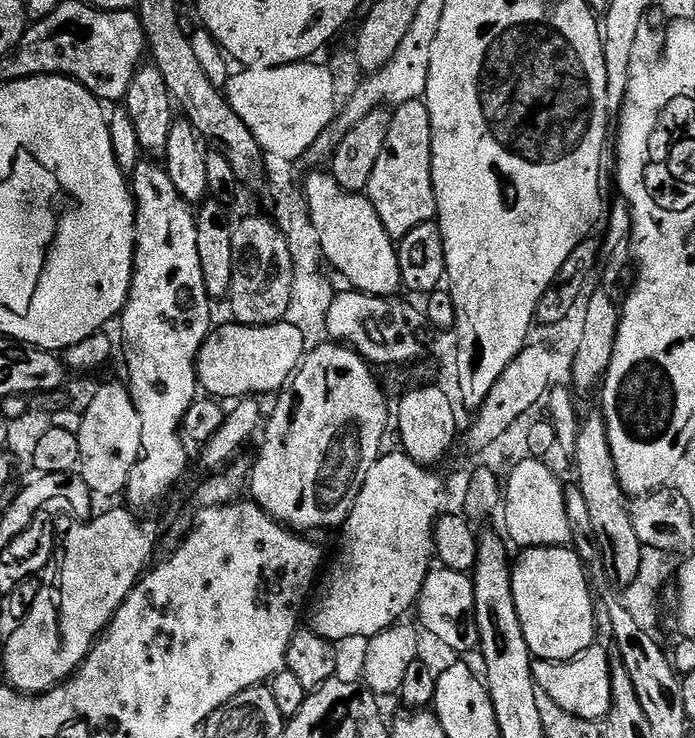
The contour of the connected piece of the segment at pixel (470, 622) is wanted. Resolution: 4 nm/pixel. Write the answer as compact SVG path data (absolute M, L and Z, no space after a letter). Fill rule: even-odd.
M436 566L424 579L420 598L414 605L415 615L420 615L419 627L437 636L448 648L456 652L477 651L480 631L476 625L476 603L471 575L467 572L455 572L443 566Z

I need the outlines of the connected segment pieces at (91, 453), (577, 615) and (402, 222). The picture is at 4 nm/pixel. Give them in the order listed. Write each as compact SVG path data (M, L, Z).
M123 383L120 384L104 384L93 394L84 412L84 421L78 427L78 472L84 477L89 490L100 498L111 498L119 492L121 495L127 489L130 470L134 470L142 446L142 418L138 418L131 391Z
M550 547L550 548L525 548L519 553L520 561L515 561L512 569L512 589L514 590L514 606L518 610L518 618L522 622L522 634L526 638L526 646L536 660L554 660L563 662L572 660L578 654L582 654L587 648L593 647L597 643L596 640L596 608L592 605L594 599L593 589L590 587L590 579L586 571L585 563L580 560L577 551L571 547Z
M423 99L401 104L392 112L390 134L386 134L386 146L382 146L374 174L370 174L366 195L393 238L403 238L414 226L437 219L432 185L432 127Z

